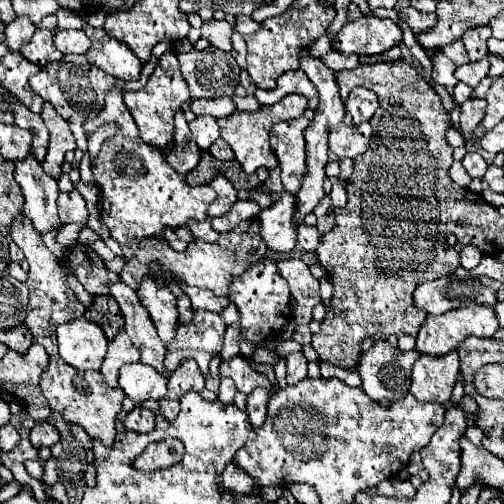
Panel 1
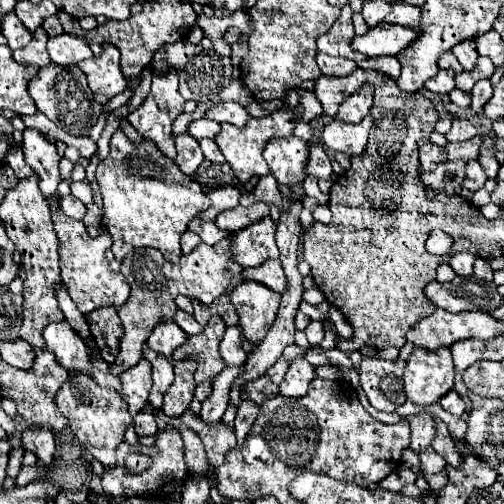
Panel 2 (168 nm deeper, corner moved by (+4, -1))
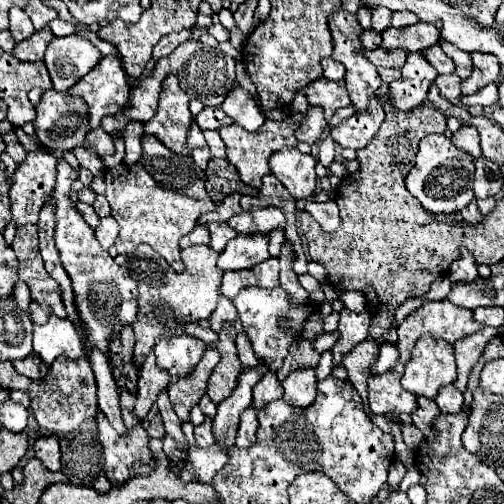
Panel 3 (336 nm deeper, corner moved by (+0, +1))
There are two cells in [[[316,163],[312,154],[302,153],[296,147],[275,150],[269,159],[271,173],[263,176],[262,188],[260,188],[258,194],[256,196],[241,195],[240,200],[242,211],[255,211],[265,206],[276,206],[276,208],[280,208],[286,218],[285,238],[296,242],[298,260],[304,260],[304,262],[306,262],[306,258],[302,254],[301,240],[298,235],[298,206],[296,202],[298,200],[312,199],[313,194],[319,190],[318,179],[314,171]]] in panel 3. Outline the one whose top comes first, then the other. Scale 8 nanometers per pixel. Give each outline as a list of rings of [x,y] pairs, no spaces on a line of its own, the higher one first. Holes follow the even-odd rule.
[[[295,148],[275,150],[270,156],[271,173],[282,182],[292,198],[312,199],[319,190],[319,183],[314,168],[316,160],[310,153],[302,153]]]
[[[269,173],[262,178],[262,188],[256,196],[241,195],[240,205],[242,211],[255,211],[265,206],[276,206],[280,208],[286,218],[285,238],[294,240],[296,242],[296,254],[298,260],[304,260],[302,254],[301,240],[298,235],[297,210],[296,199],[292,198],[288,189],[274,176]]]

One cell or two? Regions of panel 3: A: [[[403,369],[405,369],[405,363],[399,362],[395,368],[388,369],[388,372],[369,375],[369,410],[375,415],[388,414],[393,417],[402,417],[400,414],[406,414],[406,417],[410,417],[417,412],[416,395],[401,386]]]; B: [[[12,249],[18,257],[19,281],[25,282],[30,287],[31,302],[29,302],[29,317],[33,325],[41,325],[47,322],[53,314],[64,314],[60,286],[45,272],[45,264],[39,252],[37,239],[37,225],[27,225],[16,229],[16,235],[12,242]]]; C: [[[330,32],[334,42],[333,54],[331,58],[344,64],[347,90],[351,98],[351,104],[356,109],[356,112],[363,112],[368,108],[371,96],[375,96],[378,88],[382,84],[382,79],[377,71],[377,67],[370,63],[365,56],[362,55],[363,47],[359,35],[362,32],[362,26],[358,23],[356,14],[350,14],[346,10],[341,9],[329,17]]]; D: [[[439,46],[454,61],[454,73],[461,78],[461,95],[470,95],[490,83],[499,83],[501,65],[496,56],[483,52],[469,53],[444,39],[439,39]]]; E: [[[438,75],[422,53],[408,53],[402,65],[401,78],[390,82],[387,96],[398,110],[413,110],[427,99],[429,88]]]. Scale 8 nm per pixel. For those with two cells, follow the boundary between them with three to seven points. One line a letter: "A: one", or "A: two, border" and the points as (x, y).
A: one
B: two, border (31, 299), (48, 305), (53, 313)
C: one
D: two, border (471, 53), (471, 73), (461, 80)
E: one

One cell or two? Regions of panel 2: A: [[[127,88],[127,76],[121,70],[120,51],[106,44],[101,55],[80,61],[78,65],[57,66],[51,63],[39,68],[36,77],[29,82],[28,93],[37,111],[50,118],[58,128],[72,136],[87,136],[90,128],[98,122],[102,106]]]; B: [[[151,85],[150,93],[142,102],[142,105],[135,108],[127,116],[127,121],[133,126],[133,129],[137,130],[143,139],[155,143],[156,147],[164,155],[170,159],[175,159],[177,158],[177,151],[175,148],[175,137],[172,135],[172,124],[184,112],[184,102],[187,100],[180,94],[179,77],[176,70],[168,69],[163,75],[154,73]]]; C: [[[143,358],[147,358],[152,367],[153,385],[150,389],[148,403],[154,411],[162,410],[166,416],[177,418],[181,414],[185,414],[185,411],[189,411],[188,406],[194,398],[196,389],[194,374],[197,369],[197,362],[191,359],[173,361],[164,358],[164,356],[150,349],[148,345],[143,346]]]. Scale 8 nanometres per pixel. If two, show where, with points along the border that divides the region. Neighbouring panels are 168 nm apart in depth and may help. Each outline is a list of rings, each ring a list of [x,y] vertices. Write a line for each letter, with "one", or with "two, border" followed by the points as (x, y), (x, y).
A: two, border (76, 65), (83, 71), (94, 98), (101, 106)
B: one
C: two, border (173, 361), (174, 378), (163, 393), (161, 409)

